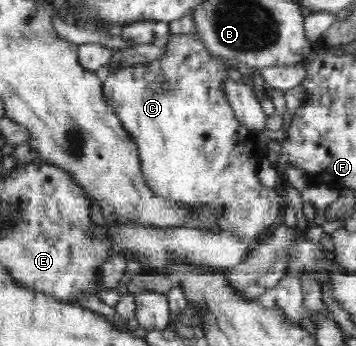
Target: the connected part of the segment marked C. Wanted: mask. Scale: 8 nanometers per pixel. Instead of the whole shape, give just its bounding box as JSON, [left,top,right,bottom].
[102,31,280,242]

